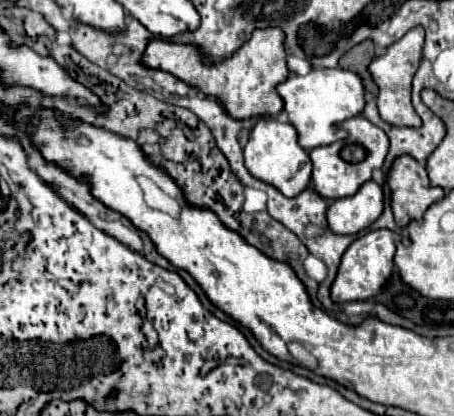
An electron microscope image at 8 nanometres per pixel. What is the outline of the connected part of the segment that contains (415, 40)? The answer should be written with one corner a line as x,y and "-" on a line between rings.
421,26
411,28
411,32
407,32
401,40
393,42
387,48
387,54
373,58
373,62
369,64
369,72
375,84
379,86
379,96
377,96
379,114
385,122
393,126
419,126
421,124
421,118
411,106
411,80
413,80
413,72
417,70
417,64
421,62
423,36
425,36
425,30

